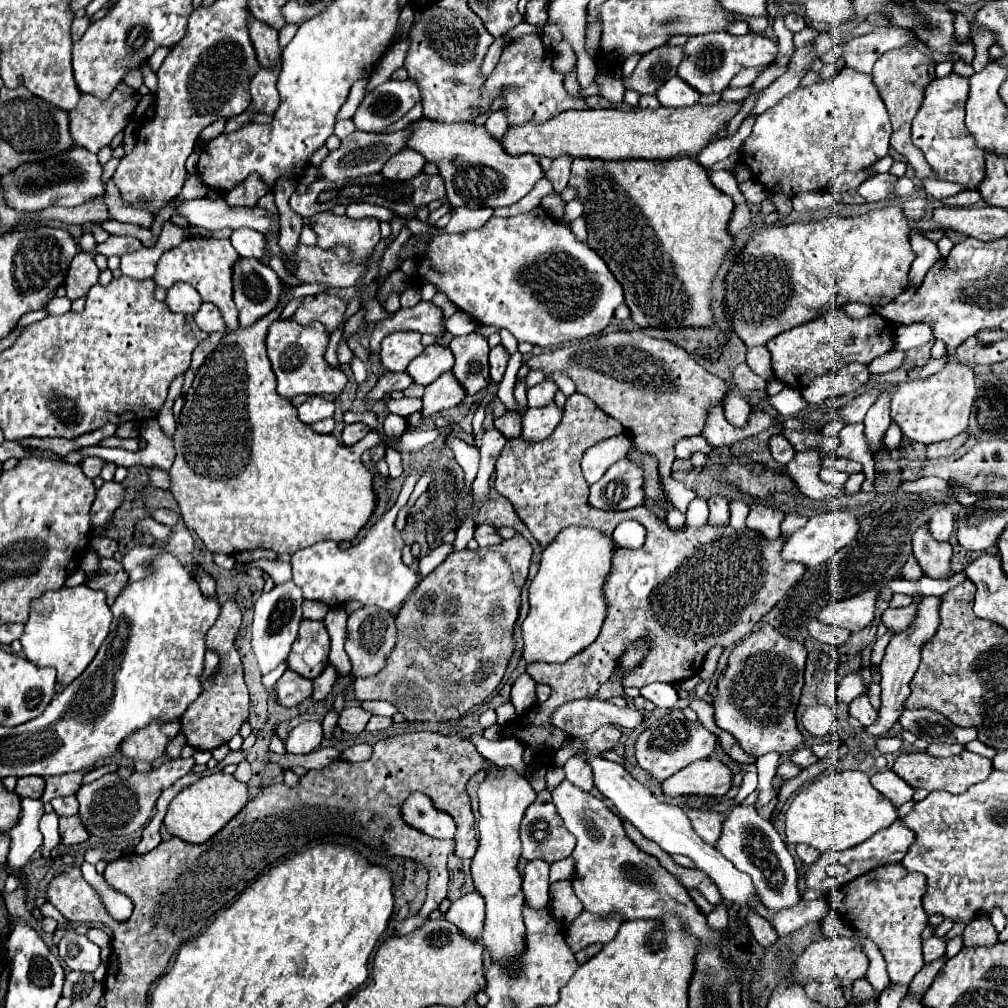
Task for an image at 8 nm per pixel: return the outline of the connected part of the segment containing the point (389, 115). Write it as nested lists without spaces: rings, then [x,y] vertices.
[[[385,81],[359,105],[353,123],[361,131],[379,131],[401,119],[413,105],[421,101],[415,81]]]

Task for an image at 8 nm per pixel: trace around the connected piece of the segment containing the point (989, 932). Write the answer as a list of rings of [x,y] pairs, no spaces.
[[[977,917],[963,931],[963,947],[989,947],[997,943],[997,931],[989,917]]]

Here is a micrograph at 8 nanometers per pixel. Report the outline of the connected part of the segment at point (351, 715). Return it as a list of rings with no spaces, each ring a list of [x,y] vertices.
[[[345,707],[341,717],[339,717],[339,727],[345,731],[345,733],[361,733],[365,729],[365,725],[369,723],[371,719],[371,711],[363,709],[363,707]]]

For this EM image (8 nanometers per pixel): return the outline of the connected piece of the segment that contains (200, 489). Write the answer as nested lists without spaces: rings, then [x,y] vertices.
[[[279,301],[271,313],[257,319],[251,327],[225,333],[221,339],[225,347],[215,349],[205,359],[193,387],[185,395],[185,405],[173,435],[177,457],[169,471],[173,481],[171,493],[179,503],[181,521],[197,533],[211,553],[235,555],[253,549],[295,553],[317,541],[351,541],[369,523],[377,507],[373,473],[361,463],[363,451],[373,445],[388,447],[377,431],[371,431],[353,447],[345,447],[333,435],[319,435],[301,423],[291,401],[275,391],[275,373],[267,357],[265,337],[269,325],[281,315],[287,301]]]

